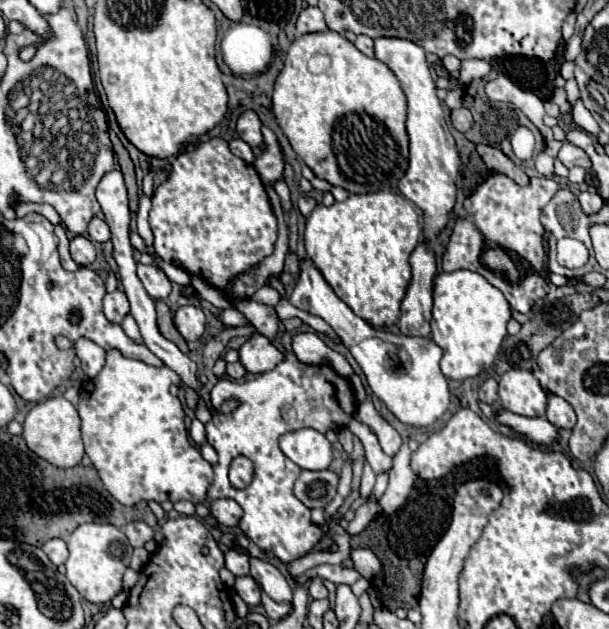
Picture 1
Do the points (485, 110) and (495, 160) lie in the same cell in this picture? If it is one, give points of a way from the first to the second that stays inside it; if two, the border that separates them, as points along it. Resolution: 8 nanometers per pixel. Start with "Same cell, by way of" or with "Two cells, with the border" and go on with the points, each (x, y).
Two cells, with the border (476, 146), (493, 146), (498, 148), (498, 150), (501, 150), (505, 155), (508, 155), (510, 158), (515, 159)

